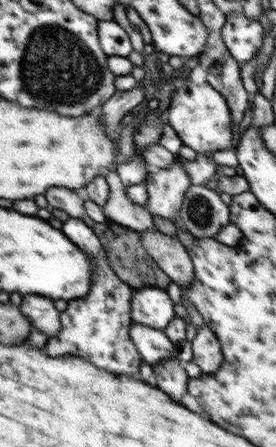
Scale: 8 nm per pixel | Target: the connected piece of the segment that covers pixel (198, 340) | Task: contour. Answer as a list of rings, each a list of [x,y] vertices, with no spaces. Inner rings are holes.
[[[201,324],[191,340],[192,362],[199,366],[203,374],[217,371],[221,363],[224,363],[223,351],[220,342],[212,329]]]

